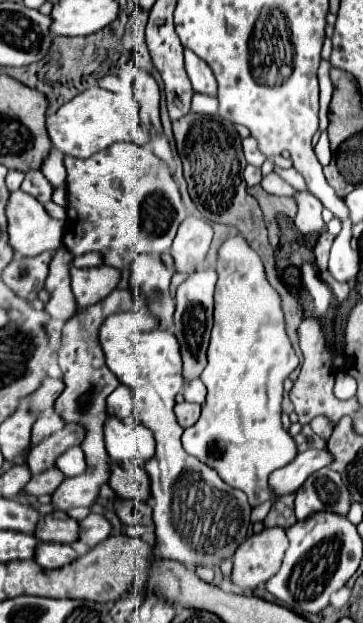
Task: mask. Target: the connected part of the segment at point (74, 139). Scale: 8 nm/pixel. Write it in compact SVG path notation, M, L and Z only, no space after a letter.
M96 85L82 91L56 111L56 117L48 123L48 135L54 147L62 153L86 159L96 151L110 147L114 141L132 141L140 123L138 109L138 101L130 93L112 93Z

